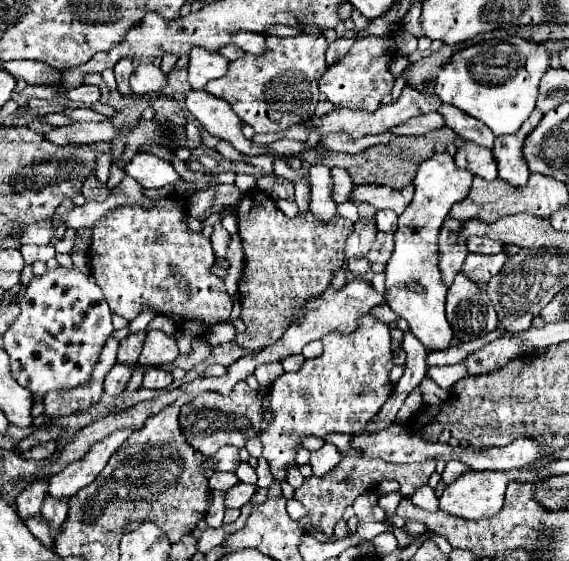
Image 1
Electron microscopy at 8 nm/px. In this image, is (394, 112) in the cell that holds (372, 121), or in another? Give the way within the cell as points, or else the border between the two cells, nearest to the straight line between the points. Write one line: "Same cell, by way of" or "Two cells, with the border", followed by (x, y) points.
Same cell, by way of (381, 112)

